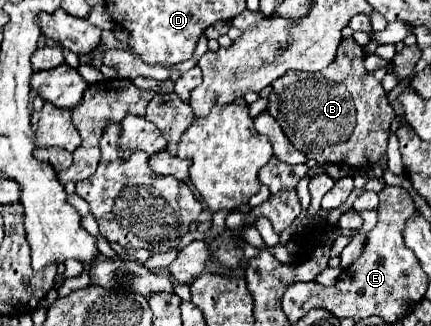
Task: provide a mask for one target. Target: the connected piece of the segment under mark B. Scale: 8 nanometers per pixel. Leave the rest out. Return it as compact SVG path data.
M341 39L337 55L321 71L287 71L273 83L267 111L281 123L293 147L317 163L373 167L387 149L389 125L395 117L387 93L364 68L363 49L353 39Z

